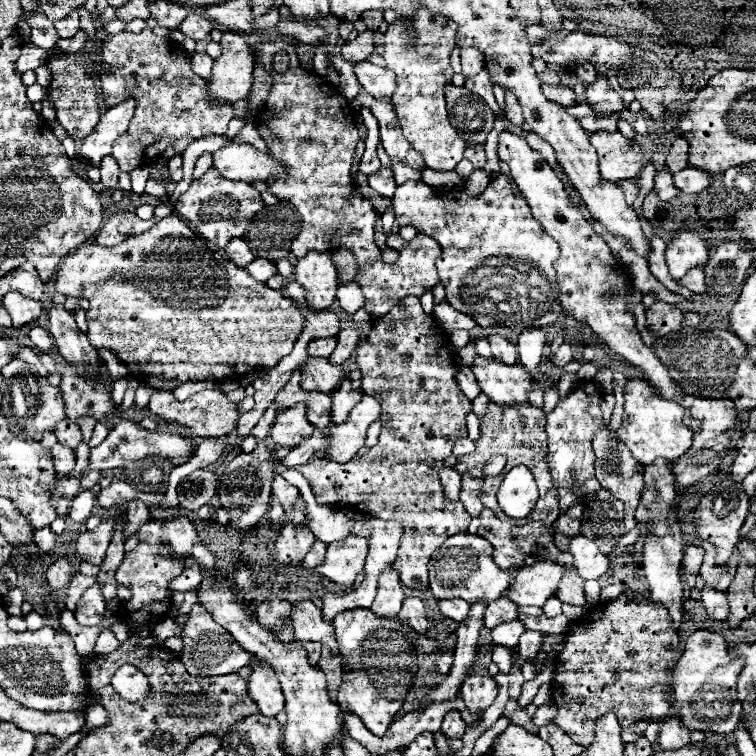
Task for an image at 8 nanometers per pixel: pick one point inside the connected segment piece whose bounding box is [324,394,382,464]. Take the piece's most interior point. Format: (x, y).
(345, 441)

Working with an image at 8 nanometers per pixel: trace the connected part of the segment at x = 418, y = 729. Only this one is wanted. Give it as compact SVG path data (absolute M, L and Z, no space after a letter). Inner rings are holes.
M456 696L456 700L452 700L452 704L438 704L438 706L432 704L432 708L424 708L424 712L410 712L410 714L398 718L382 738L374 736L374 734L362 724L362 720L358 720L356 714L346 712L346 714L344 714L344 720L346 720L346 724L348 724L348 734L350 734L356 742L360 742L362 746L366 746L366 748L370 750L370 754L384 754L384 752L388 752L388 750L400 748L400 744L408 746L408 744L410 744L418 734L422 734L422 732L438 732L440 726L442 726L444 714L446 714L448 710L452 710L452 708L460 708L460 712L464 712L466 724L474 724L474 722L480 718L480 714L470 714L468 708L464 708L464 700L460 700L460 696Z

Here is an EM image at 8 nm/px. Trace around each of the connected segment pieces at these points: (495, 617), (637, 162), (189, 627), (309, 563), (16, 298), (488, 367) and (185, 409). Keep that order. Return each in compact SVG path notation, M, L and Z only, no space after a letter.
M502 596L500 600L488 604L486 614L484 614L484 626L486 626L486 628L496 628L498 624L516 620L518 614L520 614L518 604L512 602L508 596Z
M596 132L590 136L590 144L598 152L600 160L600 178L608 182L622 182L622 180L636 180L646 166L646 162L656 164L656 170L660 170L666 162L668 150L670 150L670 140L658 140L658 138L626 138L620 132L608 134L608 132Z
M194 604L190 610L190 620L184 624L184 632L182 632L182 642L184 642L184 652L180 654L180 660L184 662L186 670L194 676L232 674L238 672L242 666L250 664L254 658L250 656L250 652L240 648L234 636L230 636L230 632L224 630L200 604Z
M316 542L312 546L312 552L308 552L308 556L304 558L304 564L302 564L306 572L314 572L324 562L324 550L326 550L324 542Z
M10 292L8 296L4 296L4 308L10 314L14 328L20 328L42 316L42 302L20 296L20 292Z
M478 356L472 366L472 372L482 392L498 406L522 406L536 386L536 380L524 372L522 364L504 366L498 360L486 360Z
M212 388L212 390L202 390L194 396L190 396L186 402L178 402L174 398L174 394L170 390L154 390L150 402L148 402L148 410L152 414L158 414L160 418L168 420L168 422L176 422L182 426L192 428L194 436L198 438L222 438L228 436L230 432L236 430L238 418L240 418L240 410L236 402L230 402L226 398L224 392Z

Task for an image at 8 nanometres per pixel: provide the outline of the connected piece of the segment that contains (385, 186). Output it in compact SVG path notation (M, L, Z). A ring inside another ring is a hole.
M380 168L376 174L372 174L368 178L368 184L372 190L376 190L380 196L386 196L386 198L392 198L394 196L394 190L396 190L396 184L394 184L394 174L390 168Z

